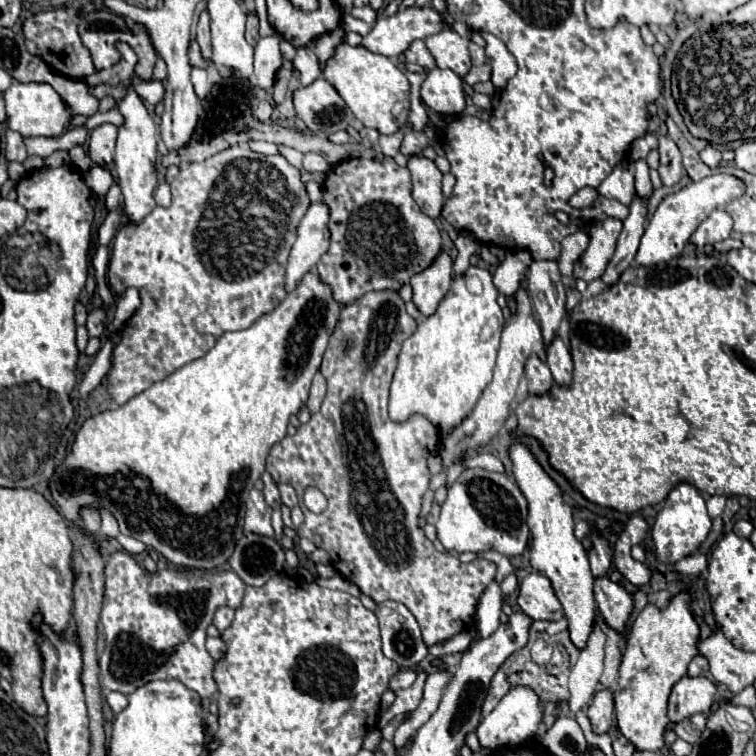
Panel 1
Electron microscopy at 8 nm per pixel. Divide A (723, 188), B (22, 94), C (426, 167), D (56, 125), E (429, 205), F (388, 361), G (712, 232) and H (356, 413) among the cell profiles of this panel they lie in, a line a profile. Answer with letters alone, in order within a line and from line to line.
A
B D
C E
F H
G

